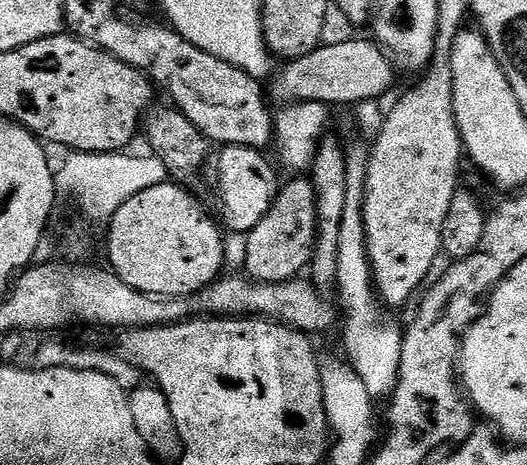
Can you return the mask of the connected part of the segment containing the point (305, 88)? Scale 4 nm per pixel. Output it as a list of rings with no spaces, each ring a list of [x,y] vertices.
[[[338,41],[335,45],[323,43],[307,57],[287,60],[283,64],[286,66],[279,73],[277,70],[273,74],[273,100],[282,101],[281,103],[319,101],[327,107],[357,107],[364,101],[382,99],[394,85],[396,66],[381,45],[370,41]]]

